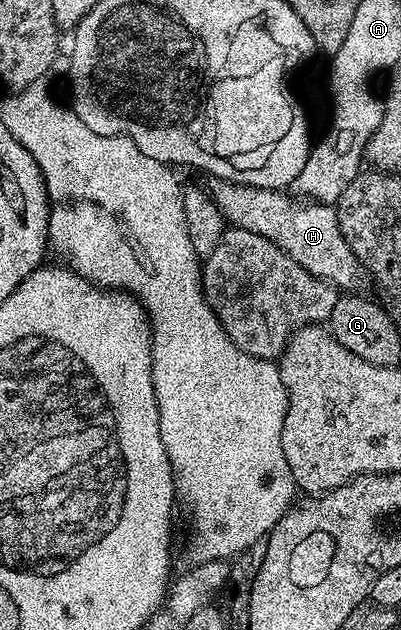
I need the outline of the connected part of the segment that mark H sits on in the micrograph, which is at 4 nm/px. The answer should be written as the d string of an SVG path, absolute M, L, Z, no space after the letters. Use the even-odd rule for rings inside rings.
M212 178L206 190L214 204L221 210L229 227L258 232L266 236L270 244L276 244L306 272L318 276L323 282L348 292L359 278L362 278L360 261L350 252L350 244L338 228L338 216L335 205L326 202L301 200L291 193L278 190L259 190L256 186L238 186L225 178ZM289 194L289 195L288 195Z

